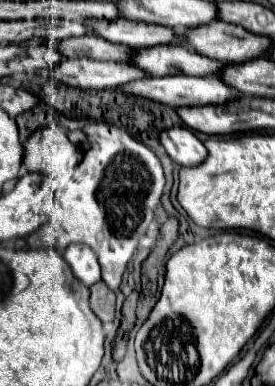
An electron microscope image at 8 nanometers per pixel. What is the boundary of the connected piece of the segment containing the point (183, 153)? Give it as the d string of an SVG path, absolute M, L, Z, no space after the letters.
M184 126L164 130L160 134L160 142L170 154L170 158L180 166L198 166L208 156L204 142L190 128Z

